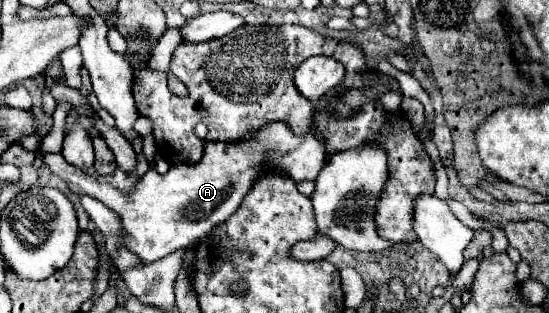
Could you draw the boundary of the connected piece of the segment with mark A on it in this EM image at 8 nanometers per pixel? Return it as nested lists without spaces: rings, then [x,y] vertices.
[[[315,110],[311,116],[311,128],[303,136],[297,136],[283,122],[273,122],[251,132],[247,138],[237,140],[237,144],[207,142],[203,158],[197,164],[171,164],[167,174],[157,174],[157,170],[149,168],[149,172],[145,172],[129,192],[121,192],[111,184],[101,184],[97,178],[67,164],[61,154],[43,154],[39,134],[21,136],[17,142],[25,150],[39,154],[43,164],[57,174],[71,192],[89,194],[115,210],[123,220],[127,248],[149,264],[175,250],[197,246],[239,210],[243,198],[261,176],[279,172],[289,176],[293,182],[315,180],[327,158],[325,144],[315,132],[317,114],[319,112]]]

